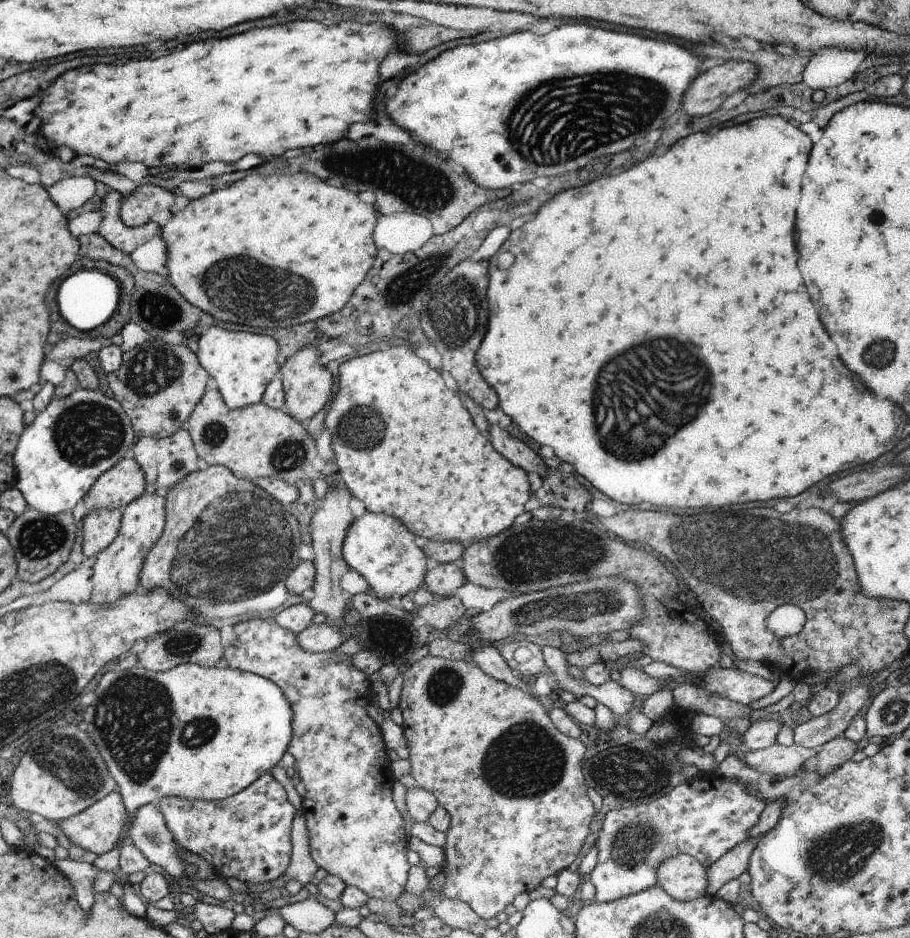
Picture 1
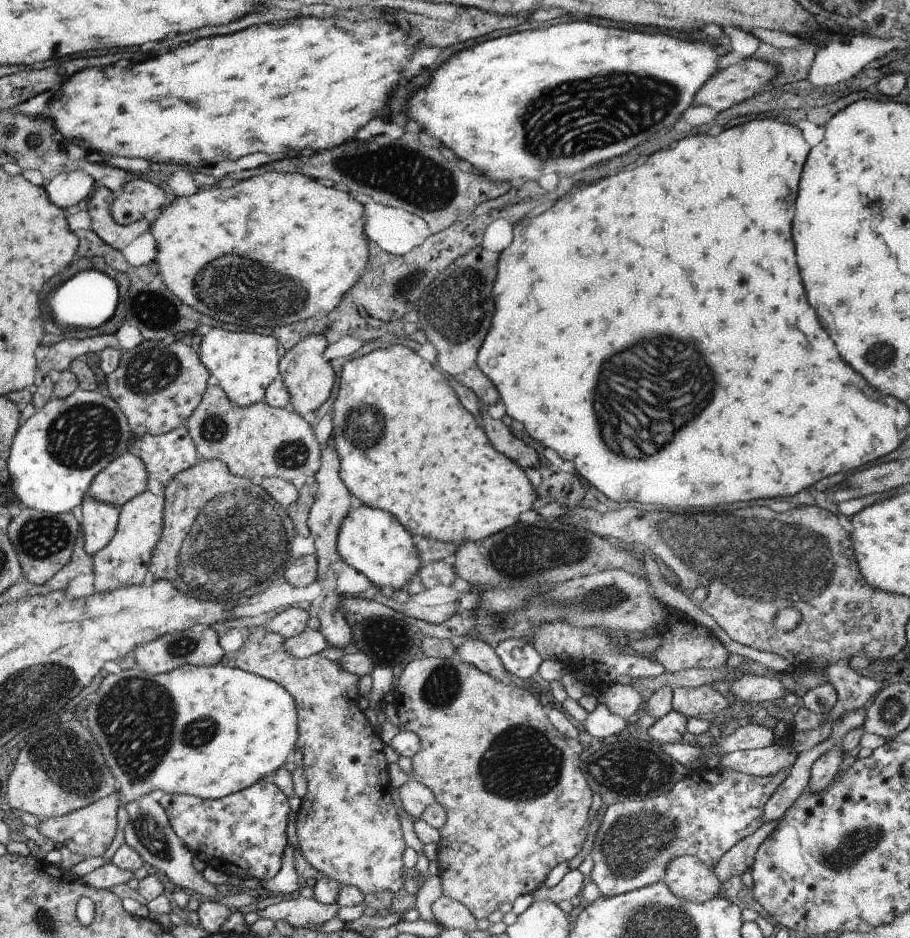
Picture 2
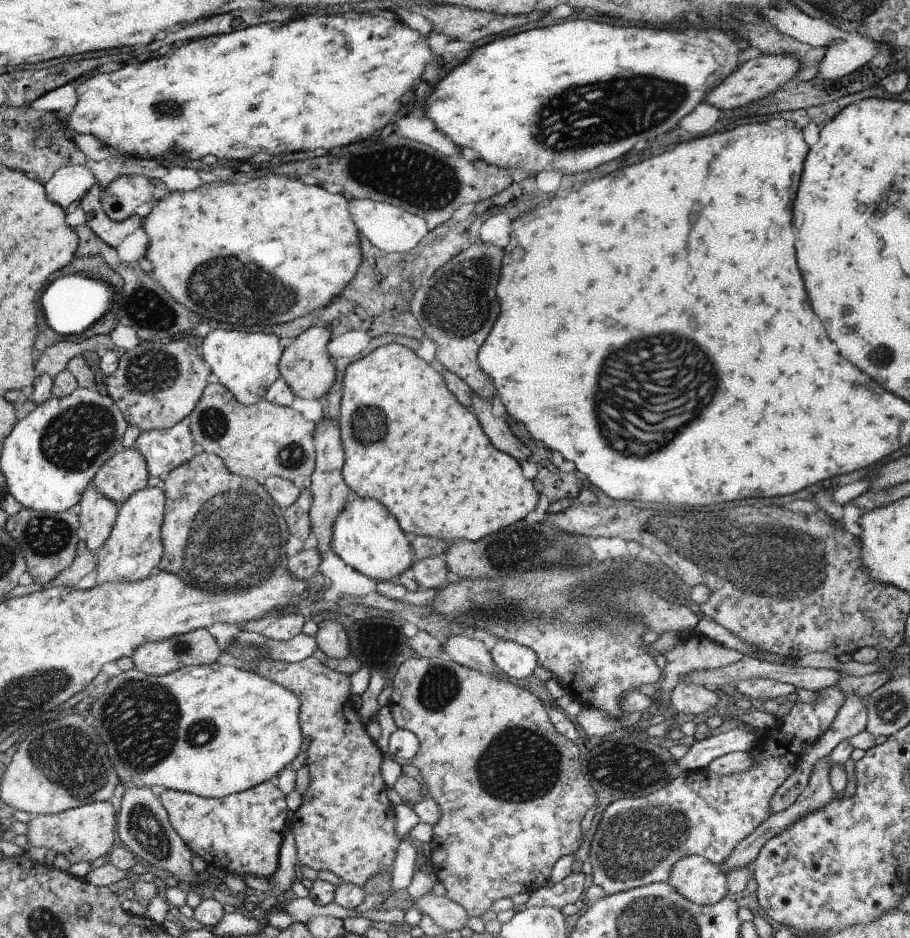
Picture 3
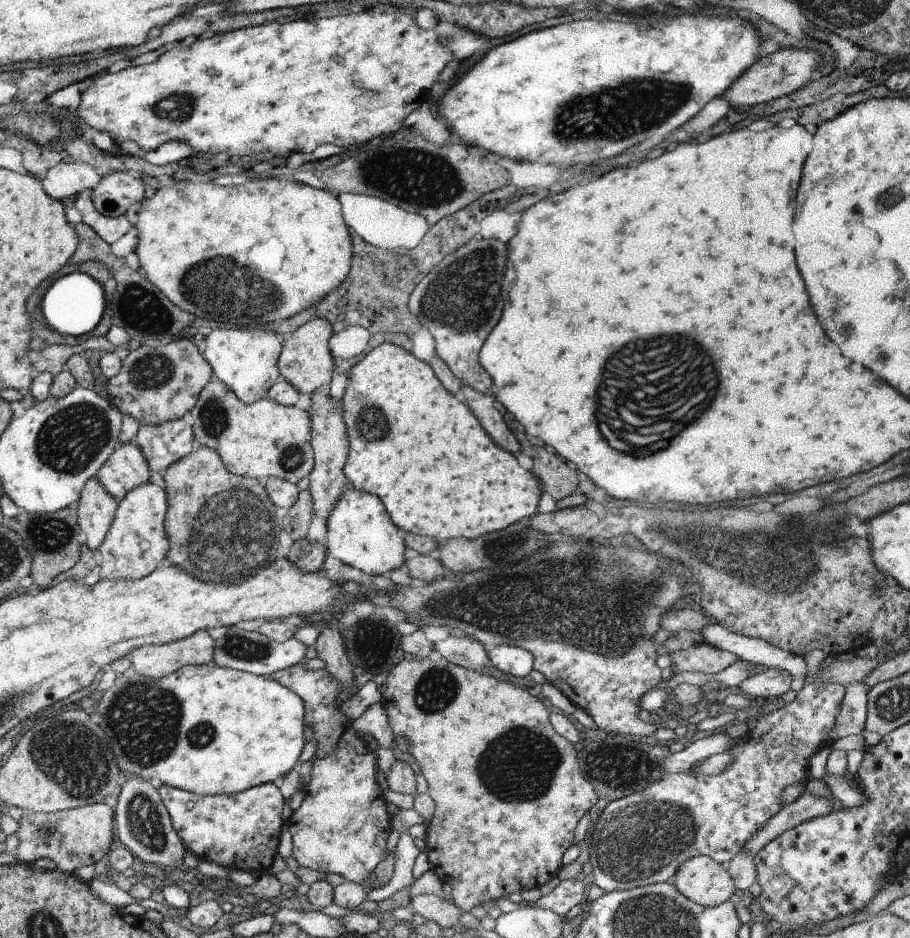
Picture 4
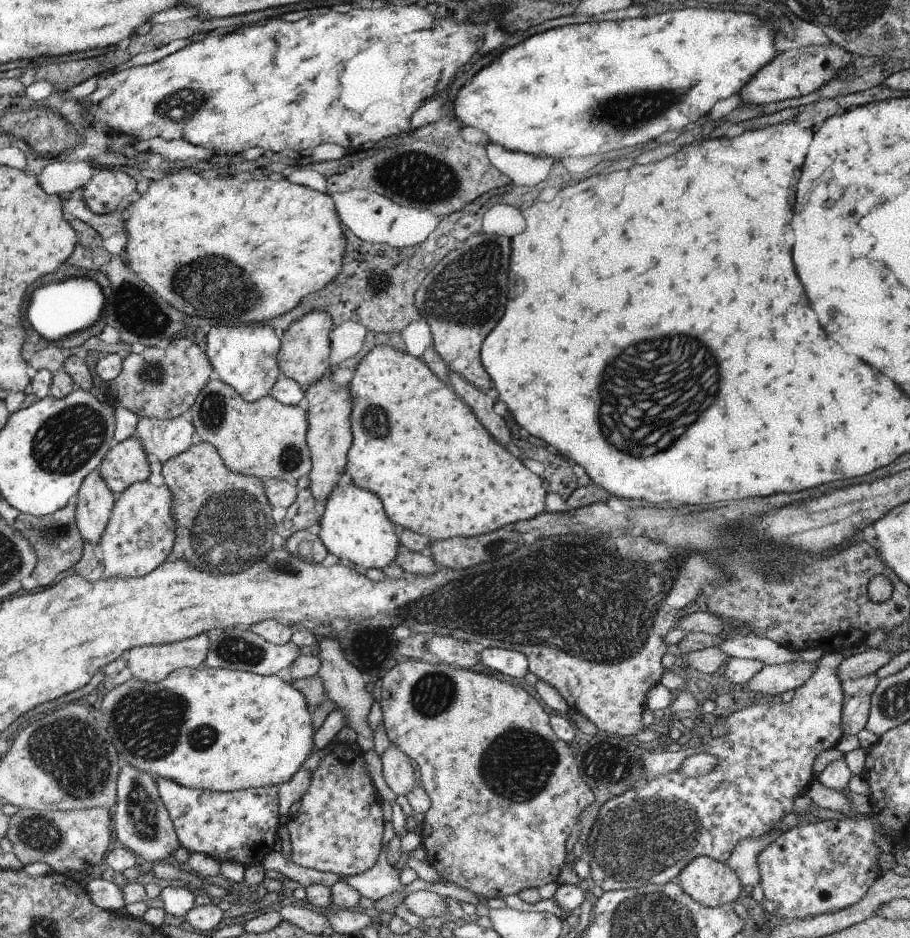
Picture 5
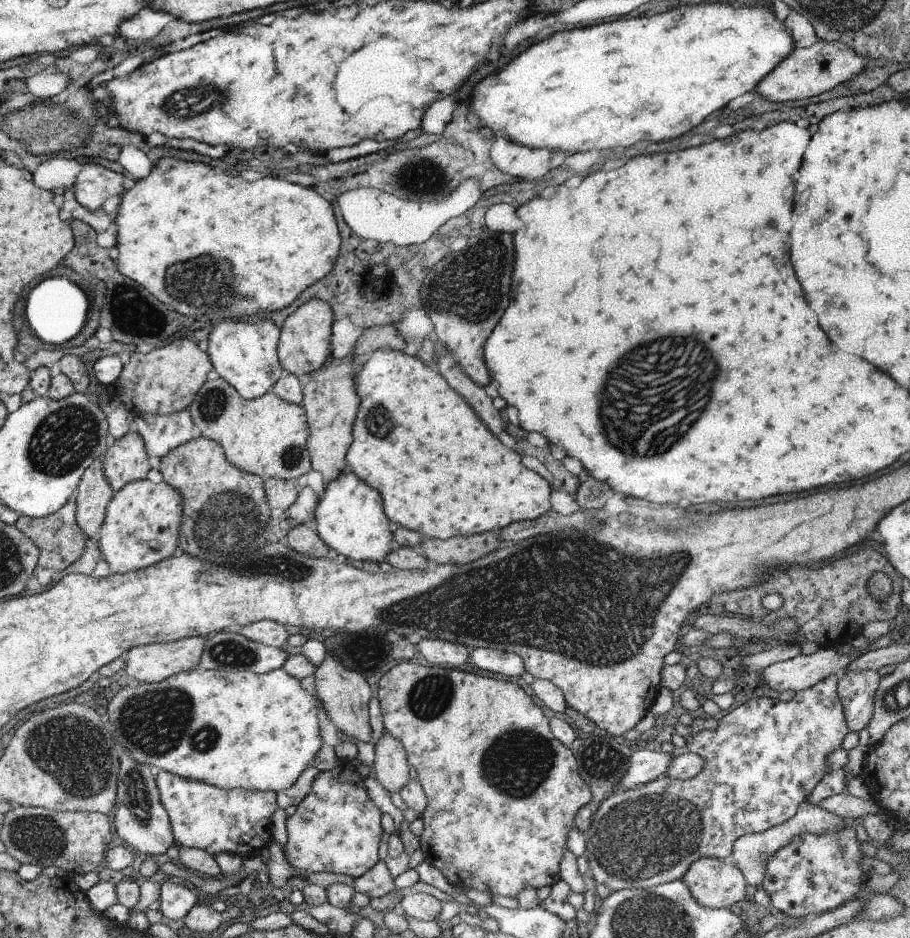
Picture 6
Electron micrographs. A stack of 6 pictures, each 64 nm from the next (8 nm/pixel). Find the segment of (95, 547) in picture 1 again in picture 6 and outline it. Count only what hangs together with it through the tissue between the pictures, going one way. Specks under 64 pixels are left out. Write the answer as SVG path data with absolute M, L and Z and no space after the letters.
M99 456L83 472L77 484L77 496L75 496L75 504L77 504L75 520L87 538L99 536L99 528L105 520L105 510L113 494L115 492L109 486L105 472L103 472L103 458Z

